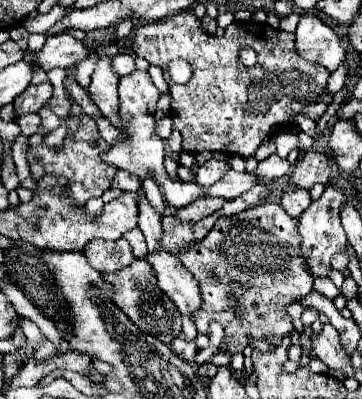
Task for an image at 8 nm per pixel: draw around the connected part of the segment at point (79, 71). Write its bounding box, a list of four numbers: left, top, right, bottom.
[76,52,100,90]

